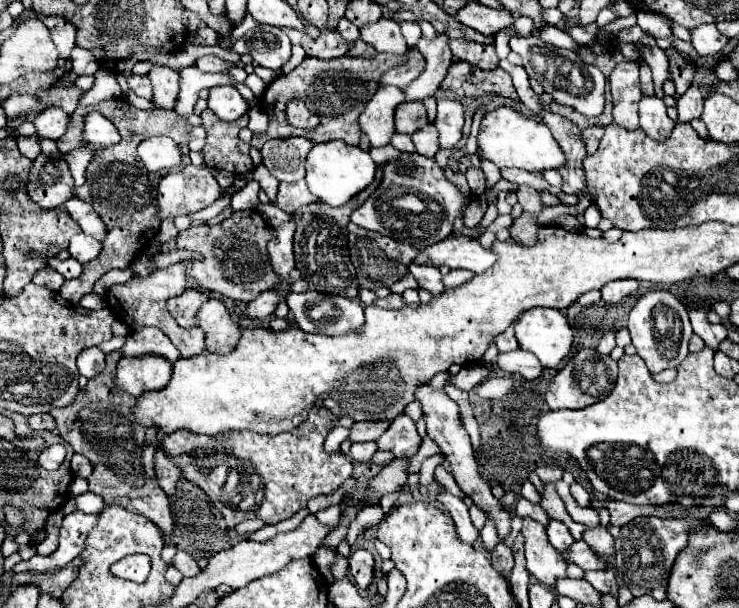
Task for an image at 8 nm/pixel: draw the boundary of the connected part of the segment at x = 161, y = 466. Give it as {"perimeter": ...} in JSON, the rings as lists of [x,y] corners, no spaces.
{"perimeter":[[[161,445],[157,447],[157,453],[155,453],[155,473],[157,473],[161,489],[169,497],[175,495],[177,481],[181,477],[181,469],[177,469],[177,465],[173,465],[173,461],[169,461],[169,457],[165,457],[165,453],[161,453]]]}

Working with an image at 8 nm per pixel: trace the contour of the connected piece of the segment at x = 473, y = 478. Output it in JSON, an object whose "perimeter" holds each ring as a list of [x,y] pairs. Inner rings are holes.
{"perimeter":[[[429,385],[419,387],[415,391],[415,399],[421,403],[423,413],[425,413],[427,435],[441,447],[441,453],[449,461],[449,471],[455,475],[457,485],[463,489],[463,493],[467,493],[473,499],[473,503],[477,503],[483,511],[487,511],[493,517],[493,521],[497,525],[499,539],[503,539],[511,531],[511,515],[509,515],[507,509],[503,509],[499,505],[499,501],[491,493],[489,483],[479,473],[477,461],[473,457],[473,447],[471,447],[471,441],[469,441],[469,435],[467,435],[467,431],[465,431],[465,427],[459,419],[459,405],[453,399],[449,399],[445,391],[433,391]]]}

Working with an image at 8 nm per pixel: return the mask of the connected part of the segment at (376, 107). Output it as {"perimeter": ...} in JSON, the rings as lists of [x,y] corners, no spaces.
{"perimeter":[[[379,87],[371,101],[365,105],[363,113],[359,115],[361,131],[367,133],[373,147],[383,147],[391,141],[395,133],[393,115],[399,103],[403,103],[403,93],[397,87]]]}

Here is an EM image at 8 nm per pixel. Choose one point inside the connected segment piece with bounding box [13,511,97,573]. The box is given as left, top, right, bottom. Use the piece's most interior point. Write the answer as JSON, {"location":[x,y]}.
{"location":[76,525]}

